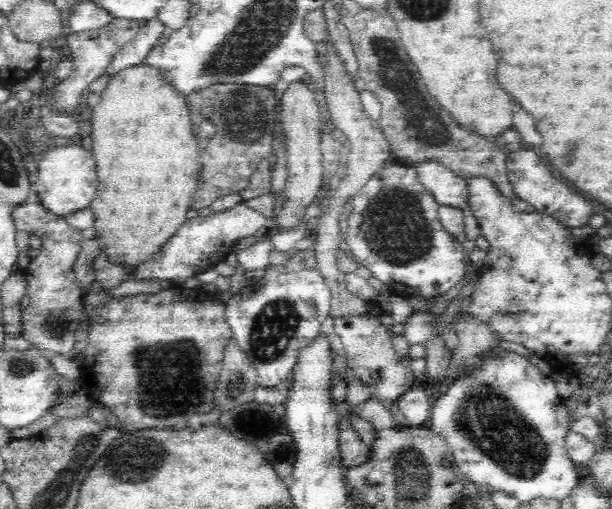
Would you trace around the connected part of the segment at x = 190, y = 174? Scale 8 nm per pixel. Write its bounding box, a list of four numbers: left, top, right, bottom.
[87,64,198,270]

